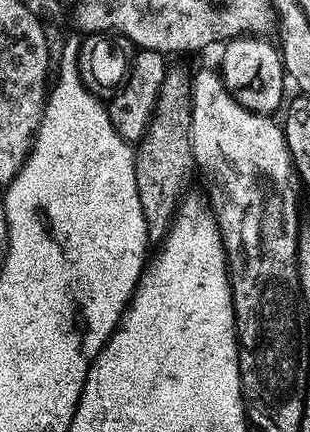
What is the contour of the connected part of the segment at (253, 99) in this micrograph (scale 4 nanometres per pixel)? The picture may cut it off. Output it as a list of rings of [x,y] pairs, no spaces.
[[[238,37],[228,40],[224,44],[225,52],[221,55],[219,74],[236,103],[256,115],[272,116],[273,110],[277,106],[280,108],[286,98],[287,76],[280,50],[267,42],[269,41],[263,37]]]

